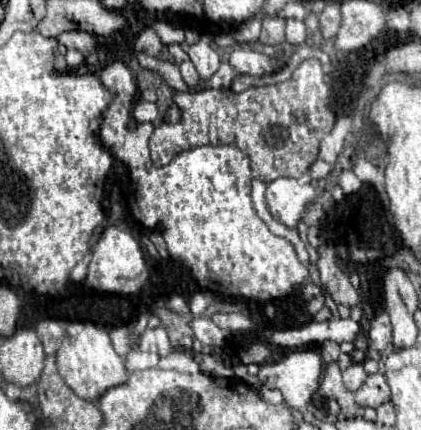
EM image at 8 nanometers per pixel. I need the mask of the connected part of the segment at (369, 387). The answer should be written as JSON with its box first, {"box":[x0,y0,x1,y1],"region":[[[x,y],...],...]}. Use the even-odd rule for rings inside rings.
{"box":[356,372,390,408],"region":[[[376,372],[370,374],[364,384],[356,390],[356,402],[360,406],[370,406],[370,408],[378,408],[380,404],[390,400],[390,388],[386,382],[386,376]]]}

